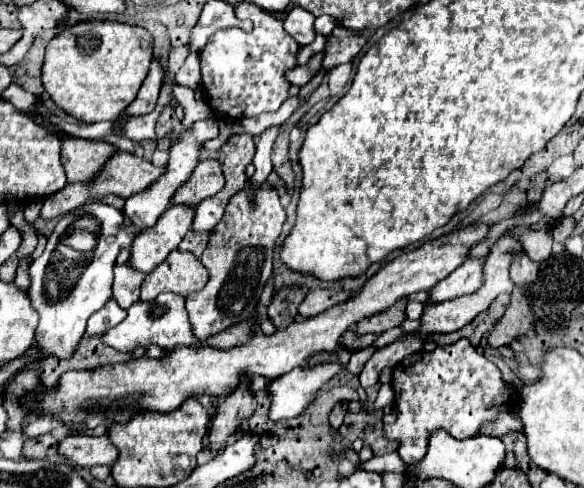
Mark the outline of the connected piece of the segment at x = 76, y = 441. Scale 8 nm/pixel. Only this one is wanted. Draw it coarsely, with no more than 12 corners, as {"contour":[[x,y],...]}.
{"contour":[[68,436],[58,452],[82,468],[112,466],[118,448],[106,436]]}

